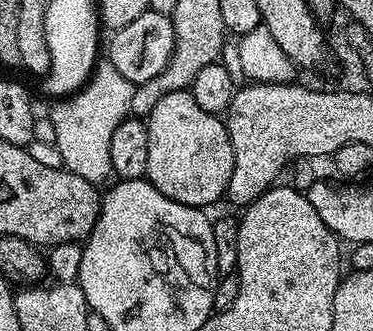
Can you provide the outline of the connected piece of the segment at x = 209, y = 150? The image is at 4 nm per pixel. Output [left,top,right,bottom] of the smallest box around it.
[145,90,234,210]

